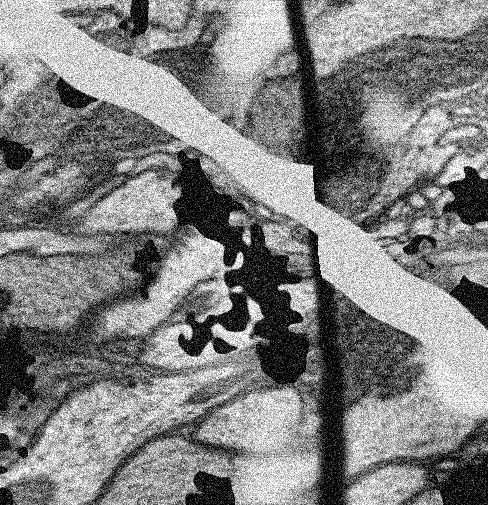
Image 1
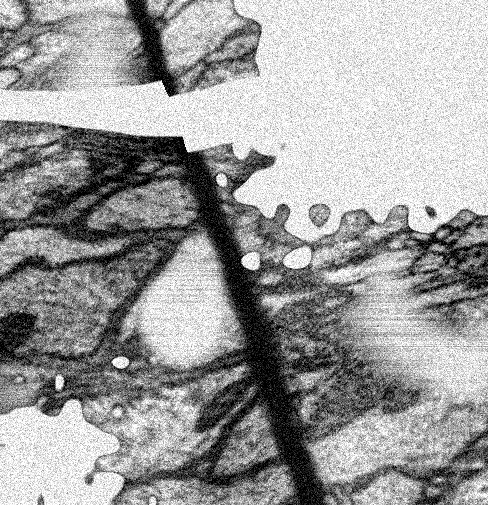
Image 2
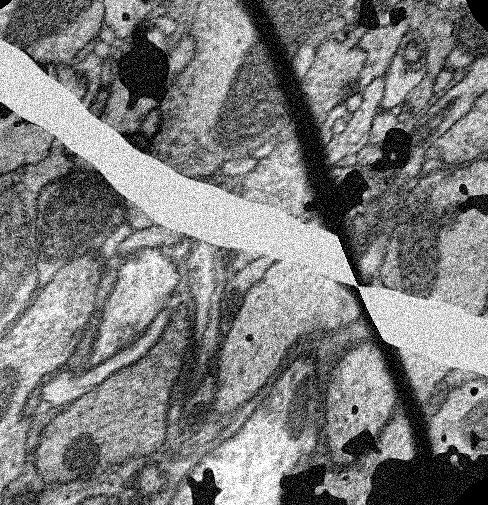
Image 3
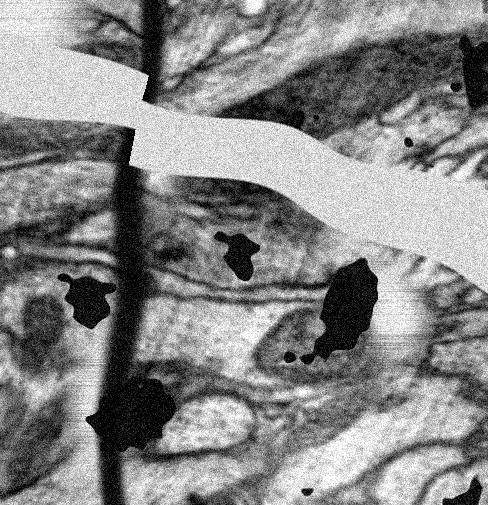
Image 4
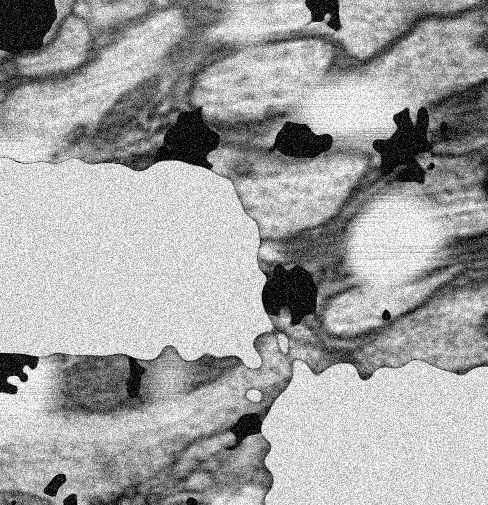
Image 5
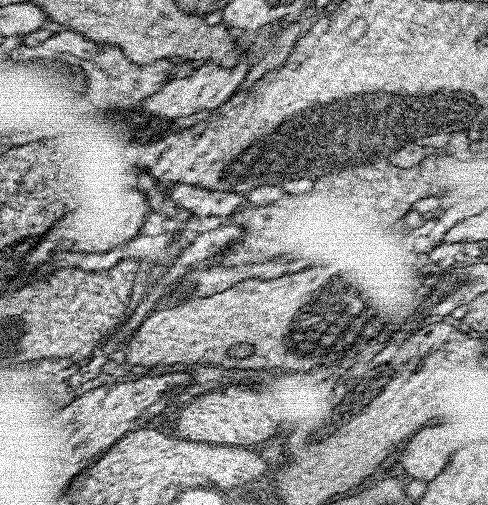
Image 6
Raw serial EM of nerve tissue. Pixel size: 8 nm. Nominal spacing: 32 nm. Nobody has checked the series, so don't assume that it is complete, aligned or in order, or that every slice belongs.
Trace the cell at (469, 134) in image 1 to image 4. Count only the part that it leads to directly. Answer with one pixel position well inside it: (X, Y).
(481, 131)

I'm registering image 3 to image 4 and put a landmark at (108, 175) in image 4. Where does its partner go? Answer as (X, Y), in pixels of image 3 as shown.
(81, 277)

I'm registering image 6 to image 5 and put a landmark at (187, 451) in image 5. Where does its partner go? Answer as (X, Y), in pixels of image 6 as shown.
(286, 54)

